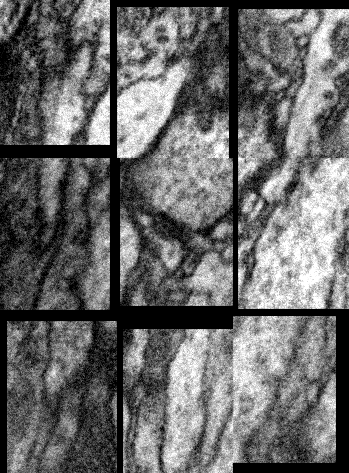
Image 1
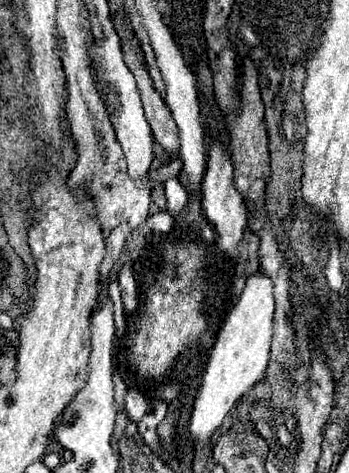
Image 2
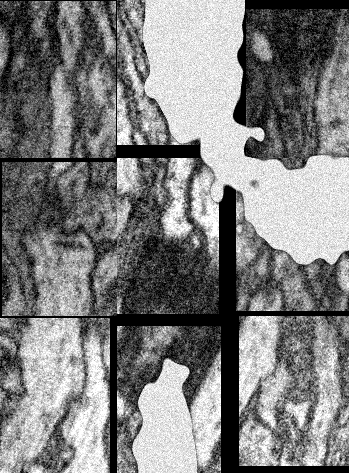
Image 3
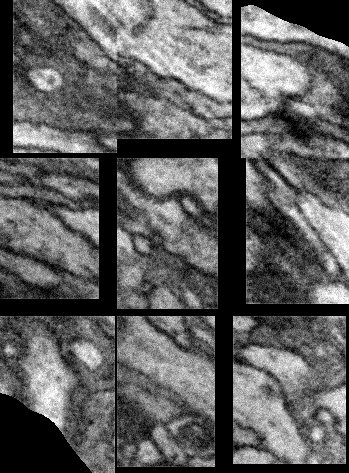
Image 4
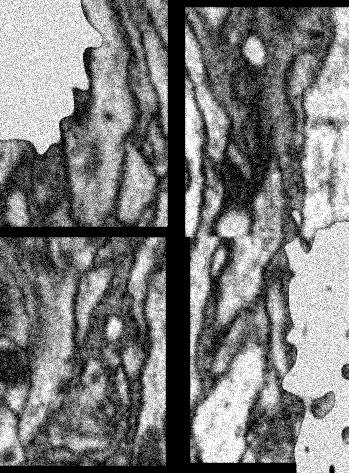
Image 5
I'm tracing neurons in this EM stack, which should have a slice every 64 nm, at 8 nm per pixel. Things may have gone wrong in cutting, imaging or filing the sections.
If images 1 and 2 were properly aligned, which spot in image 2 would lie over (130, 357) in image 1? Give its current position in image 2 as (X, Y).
(187, 117)

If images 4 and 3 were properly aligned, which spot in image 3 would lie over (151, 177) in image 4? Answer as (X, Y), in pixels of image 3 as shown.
(207, 202)

